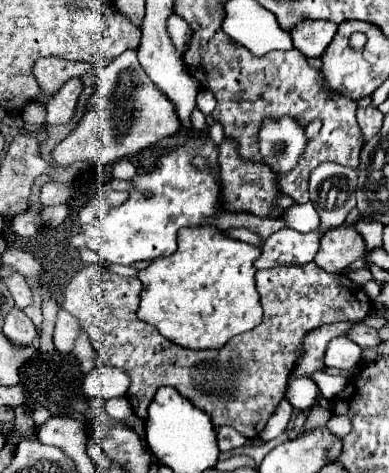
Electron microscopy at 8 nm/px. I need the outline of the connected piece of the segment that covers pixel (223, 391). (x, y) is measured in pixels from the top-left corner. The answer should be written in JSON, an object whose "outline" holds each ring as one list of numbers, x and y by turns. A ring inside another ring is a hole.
{"outline":[[309,262,303,266,279,266,271,270,261,270,257,272,255,278,257,278,257,292,261,296,261,306,263,306,263,322,257,328,229,340,229,344,225,344,219,350,185,350,181,346,173,346,153,326,141,322,135,316,139,306,139,294,143,290,141,280,137,276,127,278,127,276,111,274,105,266,87,266,81,272,77,272,65,288,63,302,59,304,59,309,63,306,81,322,103,366,113,366,127,372,127,376,131,378,127,400,131,402,133,412,139,418,145,420,147,406,153,400,157,388,173,386,179,390,181,396,201,406,201,410,205,410,211,416,215,428,233,426,243,436,257,438,259,432,265,428,269,416,275,412,277,404,285,396,287,374,293,370,293,364,301,352,303,336,309,330,319,328,323,324,361,322,369,314,371,300,365,296,359,284,353,284,343,274,329,274,323,268,319,268,315,262]]}

